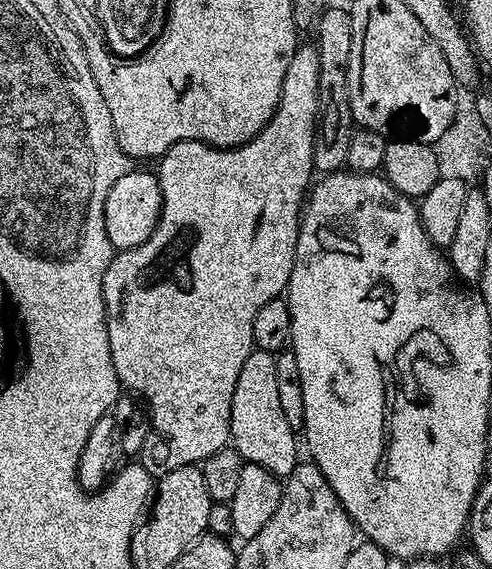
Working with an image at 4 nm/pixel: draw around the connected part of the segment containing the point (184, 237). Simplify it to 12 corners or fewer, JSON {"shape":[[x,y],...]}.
{"shape":[[297,44],[245,145],[174,143],[104,276],[163,475],[229,444],[320,116]]}

